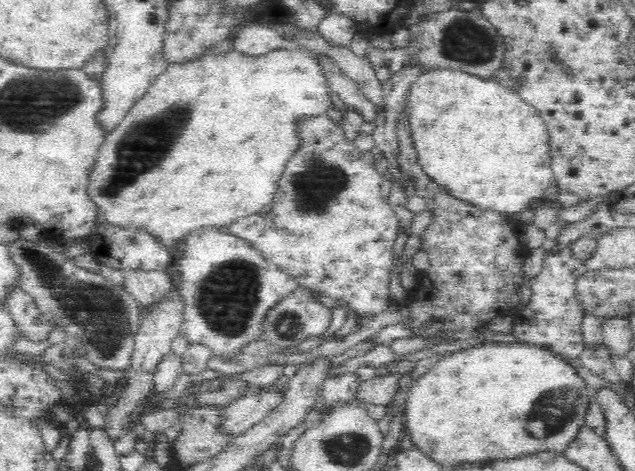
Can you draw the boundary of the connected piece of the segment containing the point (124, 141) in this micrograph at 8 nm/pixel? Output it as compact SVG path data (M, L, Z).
M288 45L271 49L269 52L250 55L241 51L205 52L198 57L193 57L188 61L169 63L167 68L147 87L147 90L140 96L123 115L123 118L112 128L106 136L97 154L93 172L89 176L89 186L87 193L91 200L95 201L101 210L100 220L107 224L117 224L118 226L135 226L145 228L167 246L171 246L175 240L173 238L183 238L189 230L199 228L199 226L229 226L245 214L257 214L265 206L270 206L277 192L277 182L291 160L291 154L295 154L301 146L303 140L299 138L299 128L303 120L311 120L317 116L323 116L329 112L331 103L336 100L333 93L329 92L330 86L327 82L325 69L321 61L310 51L303 47Z

